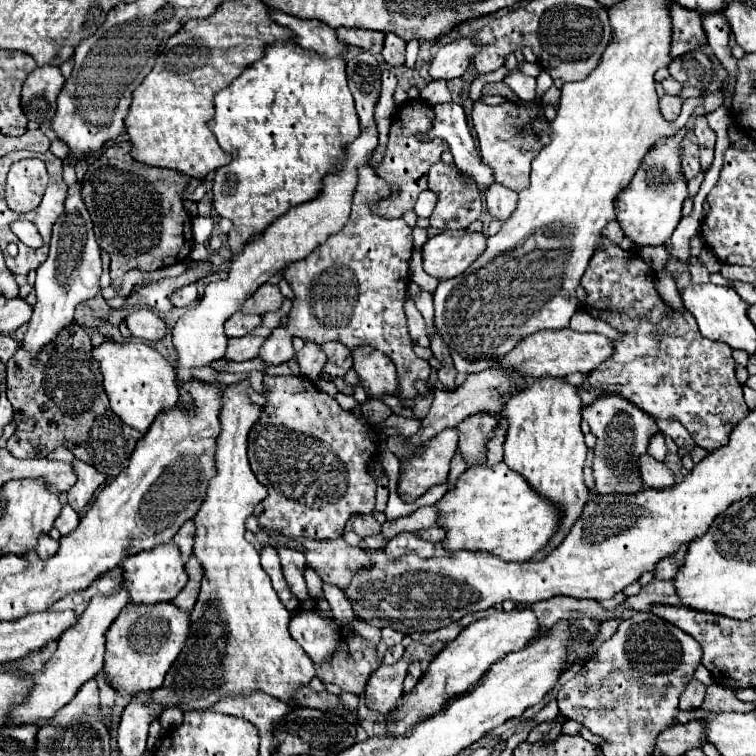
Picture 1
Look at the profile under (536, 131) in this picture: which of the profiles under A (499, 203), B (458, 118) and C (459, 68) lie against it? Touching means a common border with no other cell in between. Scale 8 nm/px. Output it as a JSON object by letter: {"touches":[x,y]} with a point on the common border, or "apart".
{"A":{"touches":[506,186]},"B":{"touches":[478,151]},"C":"apart"}

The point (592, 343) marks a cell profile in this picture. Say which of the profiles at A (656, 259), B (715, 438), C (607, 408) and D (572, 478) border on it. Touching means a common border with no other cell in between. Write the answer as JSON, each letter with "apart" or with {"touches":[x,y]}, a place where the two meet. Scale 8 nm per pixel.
{"A":"apart","B":{"touches":[607,358]},"C":"apart","D":{"touches":[547,375]}}

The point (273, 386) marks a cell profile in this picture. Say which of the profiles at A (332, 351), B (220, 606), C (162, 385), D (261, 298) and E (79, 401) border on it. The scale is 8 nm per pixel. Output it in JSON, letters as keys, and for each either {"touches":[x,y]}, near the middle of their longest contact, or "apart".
{"A":"apart","B":{"touches":[249,462]},"C":"apart","D":"apart","E":"apart"}

